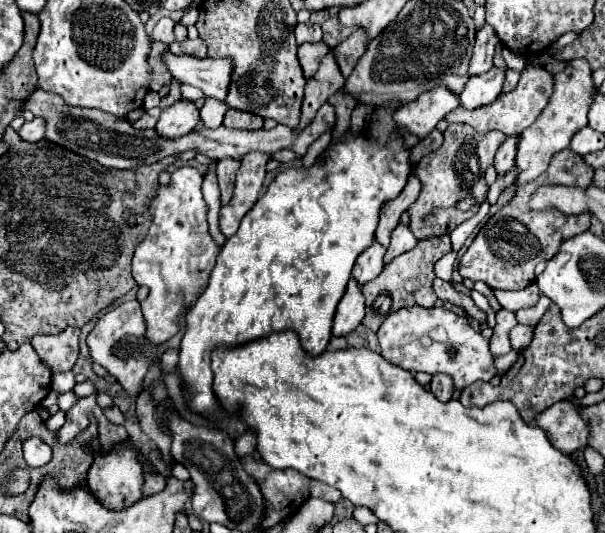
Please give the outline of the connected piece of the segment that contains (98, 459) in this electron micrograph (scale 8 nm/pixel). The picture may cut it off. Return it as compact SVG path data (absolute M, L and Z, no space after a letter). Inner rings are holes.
M94 440L94 462L88 470L88 488L96 494L96 498L112 510L122 510L132 504L136 504L142 498L142 484L144 484L144 474L142 474L142 464L136 460L134 446L130 442L118 444L112 452L100 454L98 442Z

